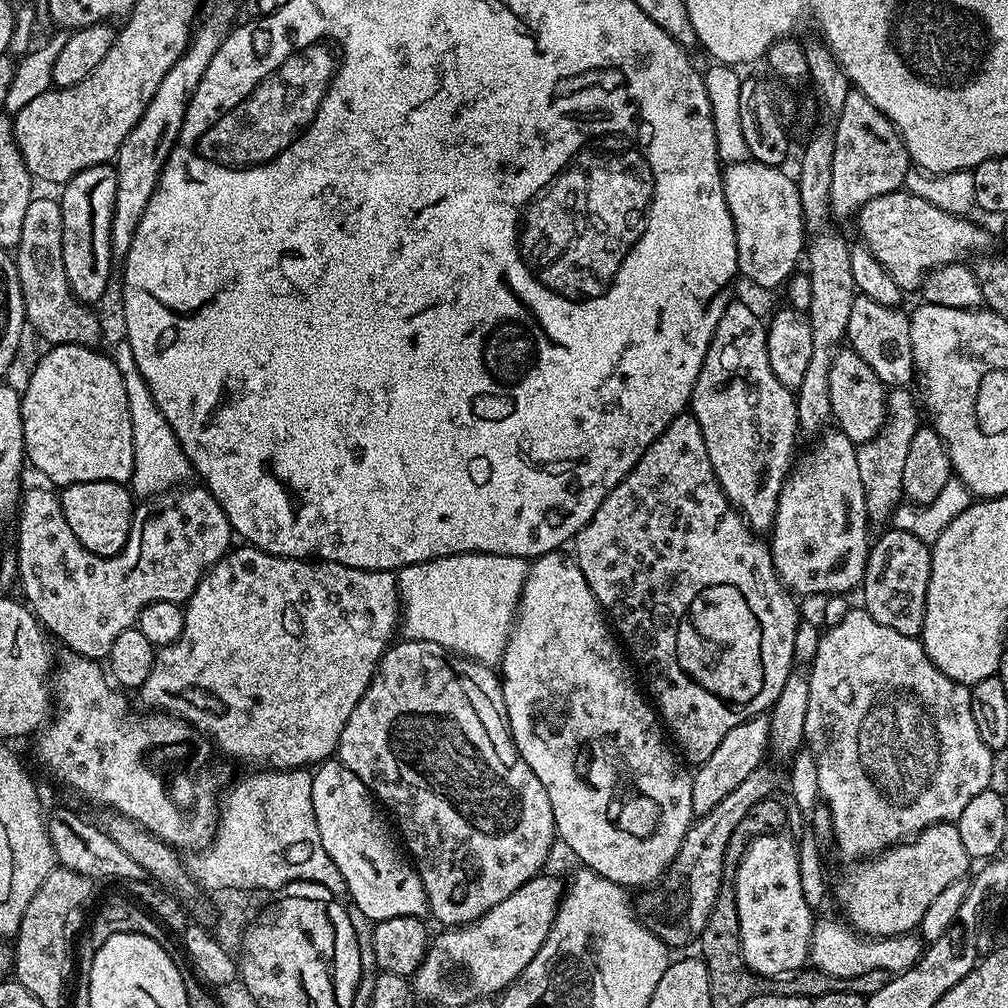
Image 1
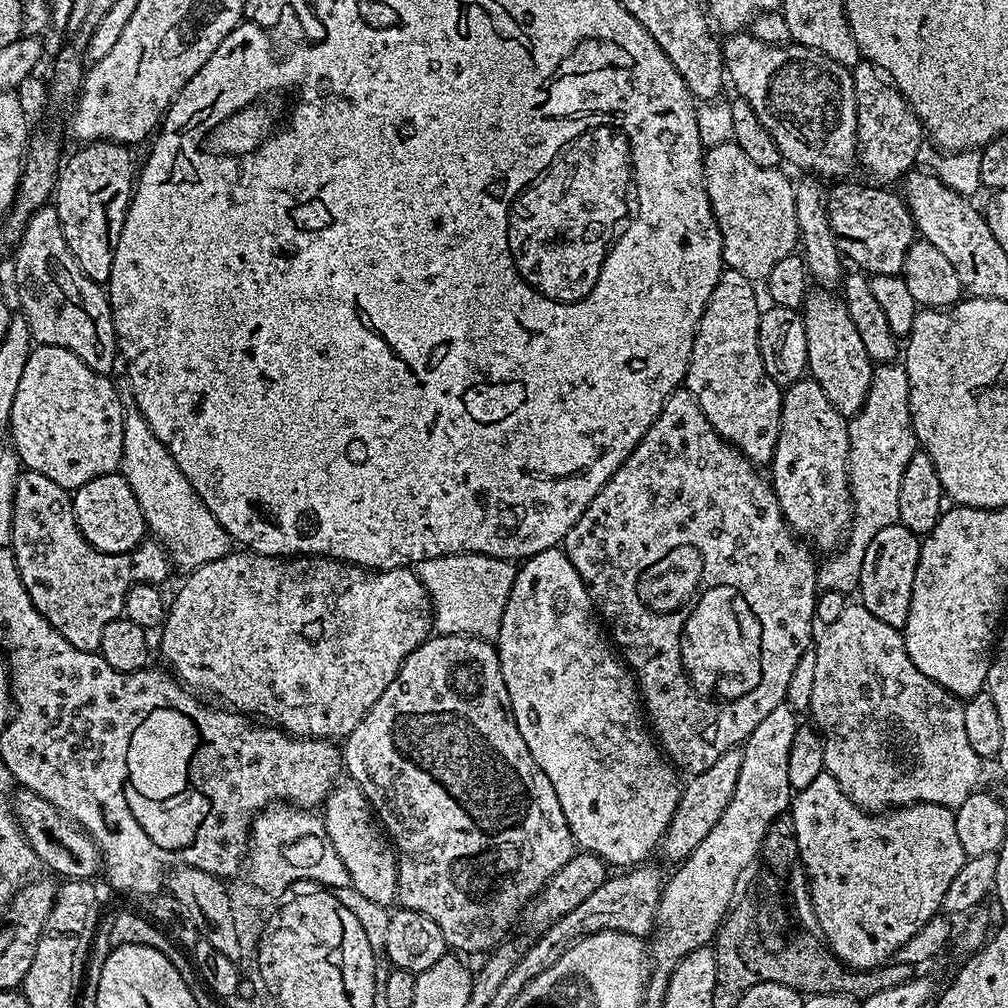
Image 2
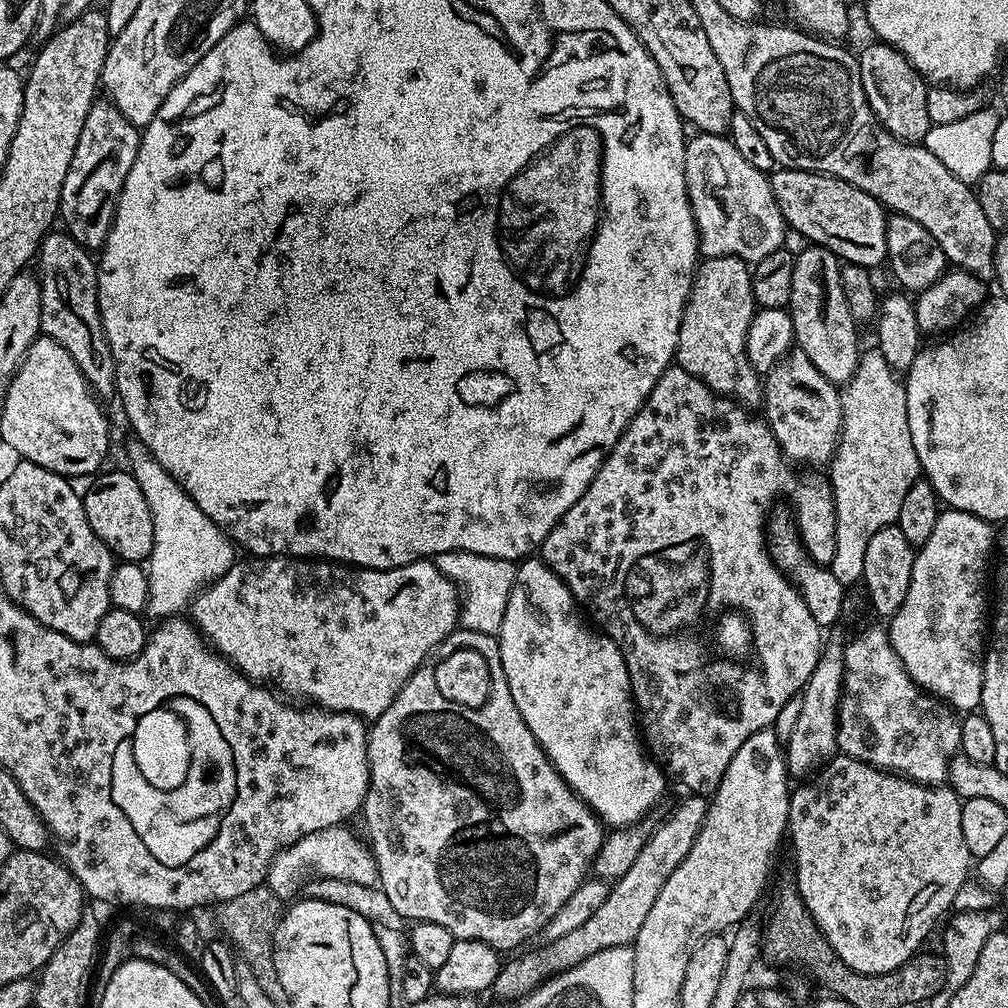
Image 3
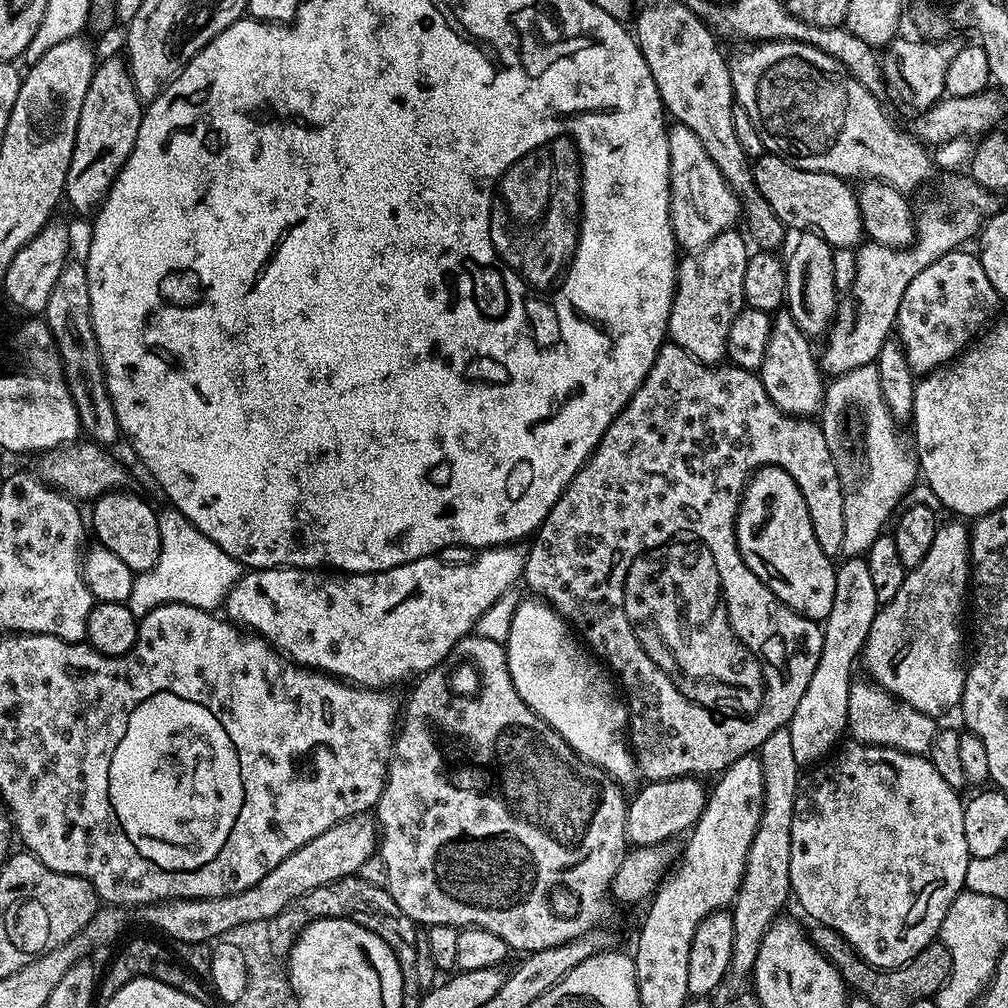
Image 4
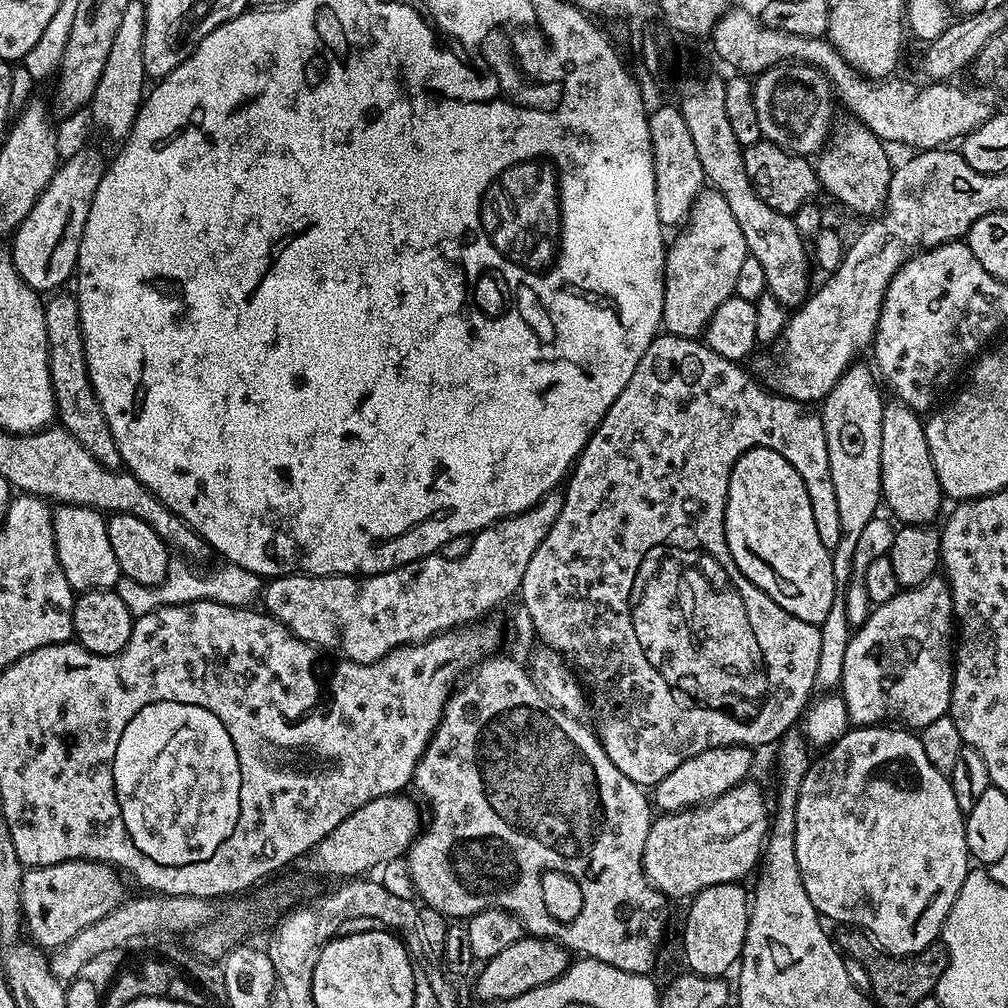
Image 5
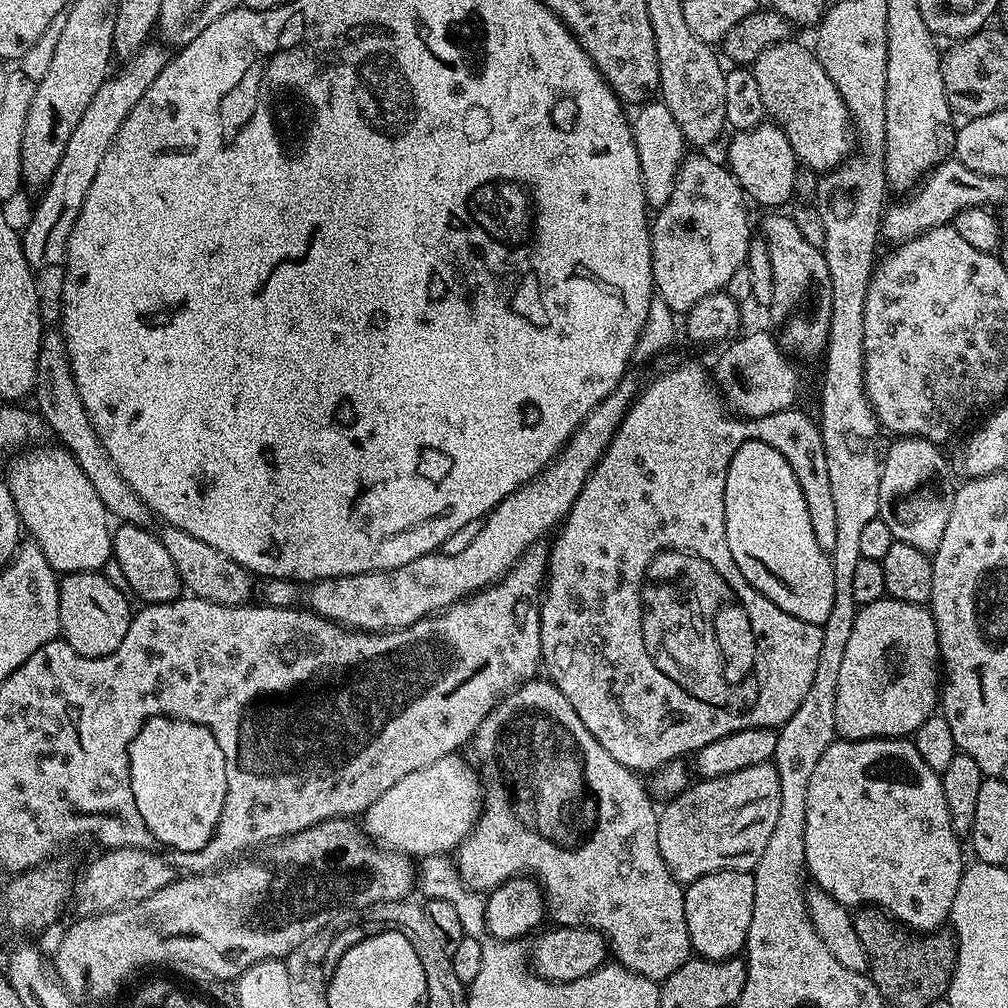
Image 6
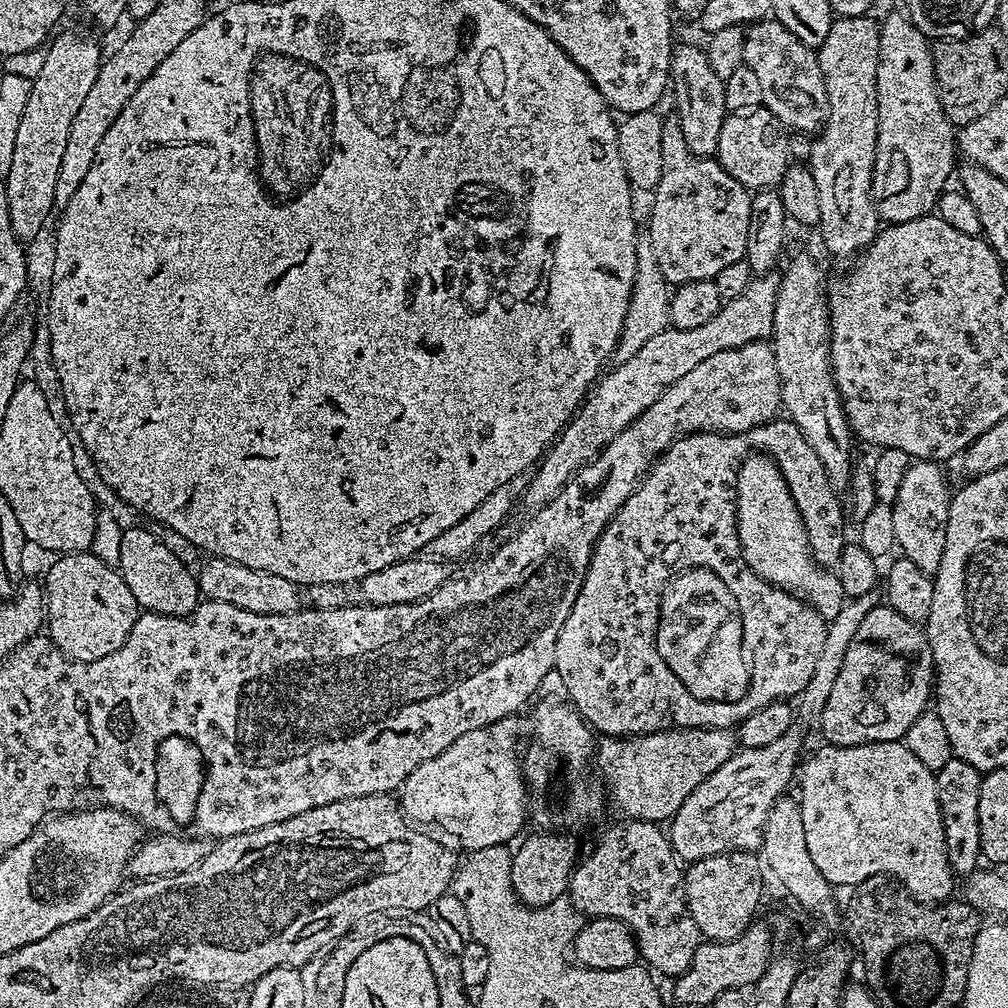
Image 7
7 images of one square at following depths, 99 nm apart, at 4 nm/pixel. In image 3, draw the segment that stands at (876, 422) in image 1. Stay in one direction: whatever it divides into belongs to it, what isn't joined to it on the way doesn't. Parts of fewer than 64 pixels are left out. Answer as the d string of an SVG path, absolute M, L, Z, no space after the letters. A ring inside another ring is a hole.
M809 243L808 248L804 248L799 253L795 253L795 260L793 262L793 277L791 279L790 298L787 305L788 313L790 318L794 322L794 334L796 339L794 341L795 347L802 350L802 354L806 354L806 358L810 358L810 362L814 362L814 366L818 366L818 371L822 373L830 383L843 386L848 383L848 380L855 374L856 368L859 366L859 360L861 358L862 346L860 346L860 340L856 337L856 331L858 331L858 325L856 319L850 314L850 306L846 306L846 294L842 294L842 274L840 273L842 267L842 261L840 257L835 256L832 251L828 248L822 247L821 244Z

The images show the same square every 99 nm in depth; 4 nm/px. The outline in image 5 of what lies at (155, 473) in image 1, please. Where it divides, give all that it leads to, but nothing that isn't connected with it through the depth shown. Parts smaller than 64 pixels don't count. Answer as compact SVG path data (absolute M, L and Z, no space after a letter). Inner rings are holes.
M172 558L169 559L168 573L161 584L156 584L151 588L122 576L114 590L118 594L118 598L122 598L126 610L130 610L130 614L134 618L150 614L155 608L162 608L165 604L193 604L199 600L218 602L231 608L255 605L255 600L257 603L262 596L262 577L245 568L223 567L216 568L213 572L199 572L196 569L199 567L193 566L187 559Z

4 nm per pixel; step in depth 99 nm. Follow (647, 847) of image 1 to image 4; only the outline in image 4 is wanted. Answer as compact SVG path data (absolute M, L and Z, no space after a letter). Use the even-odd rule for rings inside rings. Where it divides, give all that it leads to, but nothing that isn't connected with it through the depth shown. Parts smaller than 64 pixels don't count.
M521 599L517 603L506 641L508 669L514 690L518 690L518 698L522 698L522 702L526 702L534 714L541 716L584 760L598 766L621 786L634 783L638 780L636 759L632 757L631 747L625 743L628 706L618 691L617 681L610 675L609 669L583 643L578 642L577 633L549 606L547 600L531 599Z

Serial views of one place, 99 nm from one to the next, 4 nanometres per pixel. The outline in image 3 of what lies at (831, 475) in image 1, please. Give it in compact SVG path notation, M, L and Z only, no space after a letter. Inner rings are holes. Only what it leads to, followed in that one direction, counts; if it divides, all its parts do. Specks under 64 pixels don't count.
M793 347L787 356L766 373L762 387L762 412L774 434L776 444L784 454L784 459L793 465L827 465L836 452L840 427L843 426L841 389L830 383L818 371L818 366L814 366L814 362L810 362L810 358L806 358L806 354L802 354L798 347Z

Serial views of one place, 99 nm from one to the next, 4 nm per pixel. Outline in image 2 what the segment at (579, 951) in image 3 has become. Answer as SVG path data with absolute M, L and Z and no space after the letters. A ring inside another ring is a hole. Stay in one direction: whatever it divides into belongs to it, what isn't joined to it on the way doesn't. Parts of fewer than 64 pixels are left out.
M733 750L722 754L710 770L702 770L691 777L692 780L683 785L680 801L674 810L674 818L670 818L670 826L666 834L660 839L659 855L664 855L668 860L683 861L685 856L696 849L698 842L718 826L718 818L722 818L722 810L730 802L734 794L734 786L738 782L738 772L742 770L742 751Z

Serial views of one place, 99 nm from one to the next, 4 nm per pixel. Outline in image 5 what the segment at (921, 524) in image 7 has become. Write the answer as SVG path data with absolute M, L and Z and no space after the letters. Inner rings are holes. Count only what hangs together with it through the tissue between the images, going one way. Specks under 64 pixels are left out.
M899 402L885 403L882 414L882 454L880 455L880 490L883 503L900 519L901 525L933 523L932 519L940 512L942 493L934 462L930 458L930 446L926 442L924 420L910 406Z

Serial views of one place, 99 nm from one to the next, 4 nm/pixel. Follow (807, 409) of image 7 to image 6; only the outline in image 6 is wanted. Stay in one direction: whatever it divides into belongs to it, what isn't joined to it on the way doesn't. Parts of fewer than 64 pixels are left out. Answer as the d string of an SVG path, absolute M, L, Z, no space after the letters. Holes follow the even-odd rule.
M768 214L758 232L768 245L770 266L774 269L774 294L770 311L776 320L784 320L778 331L778 343L785 352L823 353L828 347L828 327L832 313L832 287L830 270L823 251L806 242L791 215ZM761 232L761 233L760 233Z

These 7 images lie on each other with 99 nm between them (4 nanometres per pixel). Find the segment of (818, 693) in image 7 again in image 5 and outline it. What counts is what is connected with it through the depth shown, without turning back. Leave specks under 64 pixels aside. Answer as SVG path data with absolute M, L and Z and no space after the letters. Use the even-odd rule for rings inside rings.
M743 782L735 785L732 789L726 790L726 794L722 794L718 798L714 798L708 804L700 804L697 808L683 808L680 812L666 812L657 815L653 819L650 826L650 834L646 834L646 846L642 854L642 862L644 863L644 876L651 884L658 889L663 896L671 898L673 901L696 896L706 886L718 886L719 884L734 884L743 881L744 875L751 870L752 867L759 865L762 860L762 853L765 849L766 839L770 829L770 804L764 801L764 792L756 784L751 782Z

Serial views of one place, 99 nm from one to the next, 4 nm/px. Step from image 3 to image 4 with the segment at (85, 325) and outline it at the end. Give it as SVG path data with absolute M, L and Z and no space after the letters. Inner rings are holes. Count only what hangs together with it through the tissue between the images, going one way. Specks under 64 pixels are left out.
M83 263L65 264L62 274L58 274L58 282L54 282L54 290L50 290L50 302L46 302L42 316L52 332L56 349L60 352L66 386L78 410L83 435L91 443L112 446L116 439L121 439L122 433L118 418L114 414L110 390L106 386L98 338L94 338L94 322L90 318L90 286Z

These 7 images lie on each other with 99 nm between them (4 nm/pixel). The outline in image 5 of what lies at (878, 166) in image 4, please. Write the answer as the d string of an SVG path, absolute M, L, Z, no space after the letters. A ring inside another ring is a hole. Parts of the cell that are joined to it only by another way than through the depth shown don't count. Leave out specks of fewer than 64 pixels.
M795 62L778 64L757 75L752 90L763 139L777 144L794 156L805 158L819 153L825 147L833 127L834 91L831 81L818 68Z

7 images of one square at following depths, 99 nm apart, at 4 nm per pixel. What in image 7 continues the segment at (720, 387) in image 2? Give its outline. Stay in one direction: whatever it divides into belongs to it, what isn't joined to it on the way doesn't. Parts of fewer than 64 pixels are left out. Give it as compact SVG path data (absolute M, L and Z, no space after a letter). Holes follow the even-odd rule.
M683 146L671 149L670 160L676 165L665 166L662 178L656 191L651 193L652 217L648 220L646 238L654 250L654 258L658 262L658 270L667 278L669 285L679 286L698 282L699 280L714 280L726 266L744 259L746 250L746 234L750 231L750 202L753 193L742 186L721 166L715 158L696 156Z

